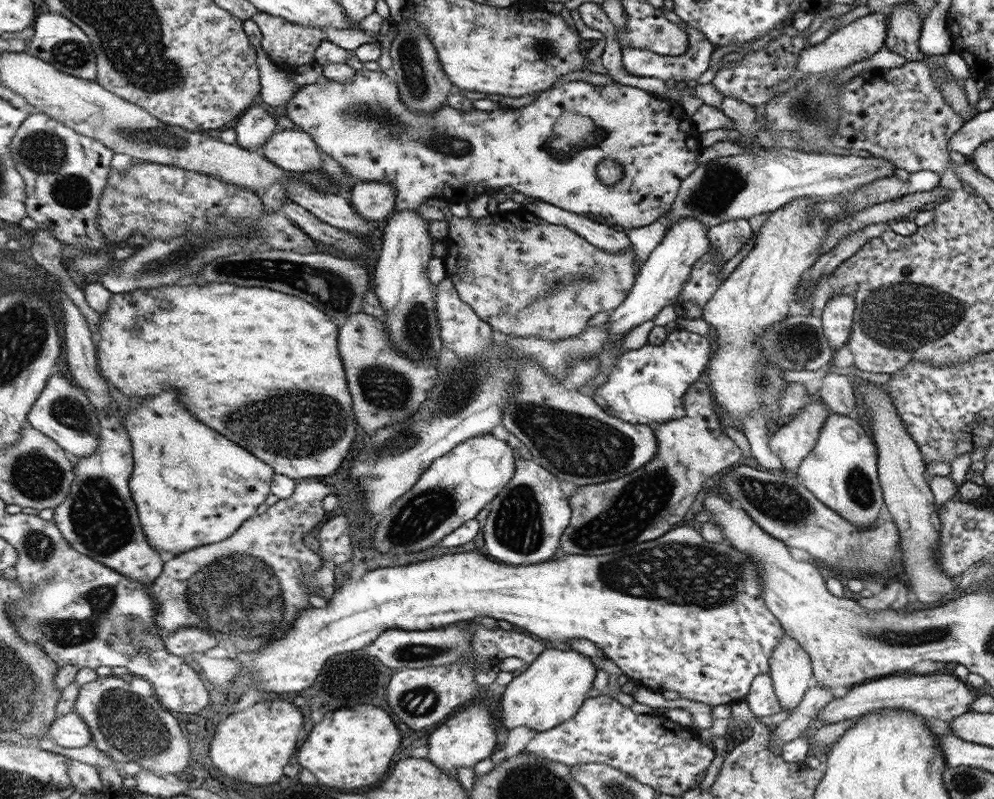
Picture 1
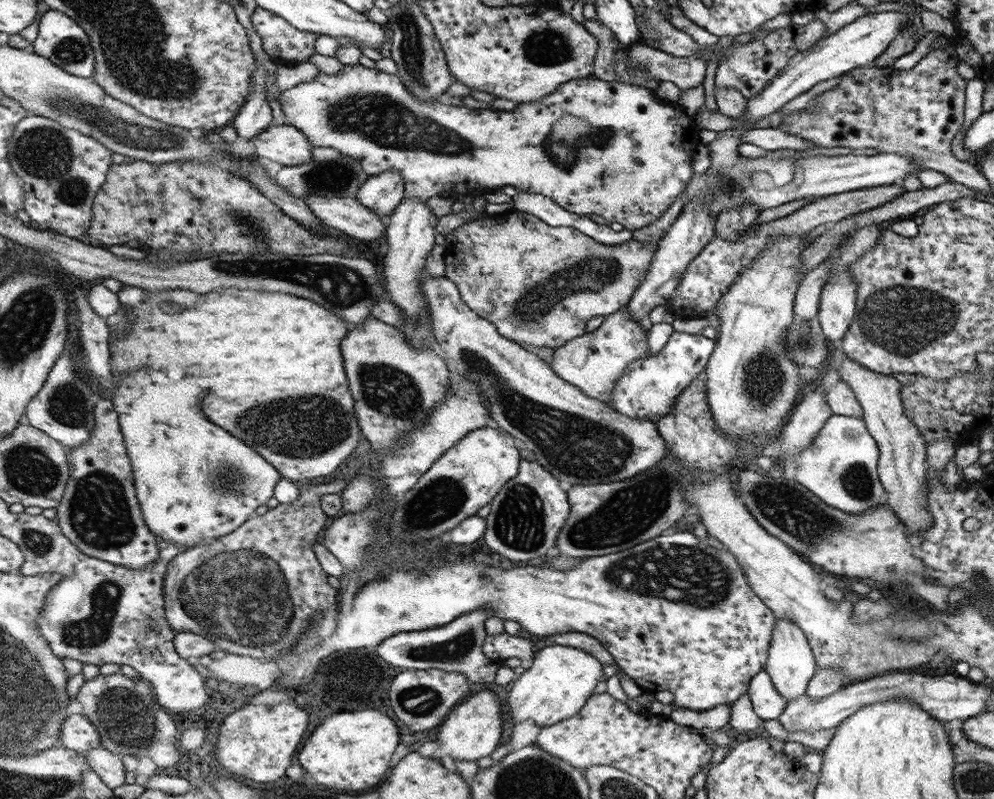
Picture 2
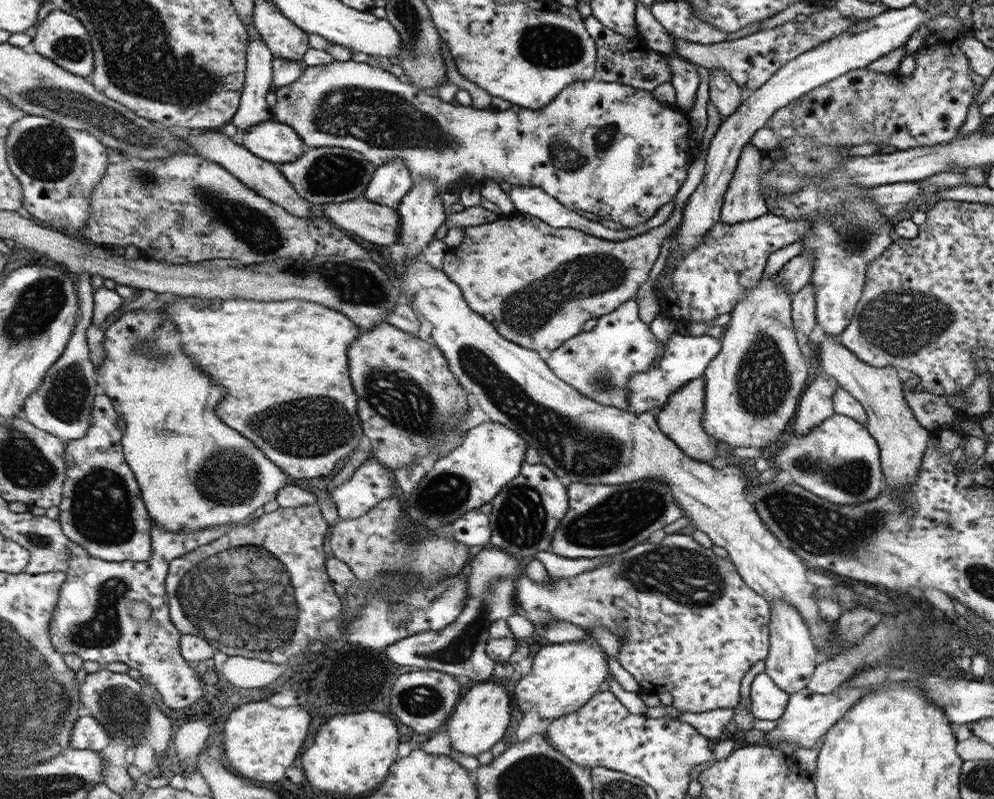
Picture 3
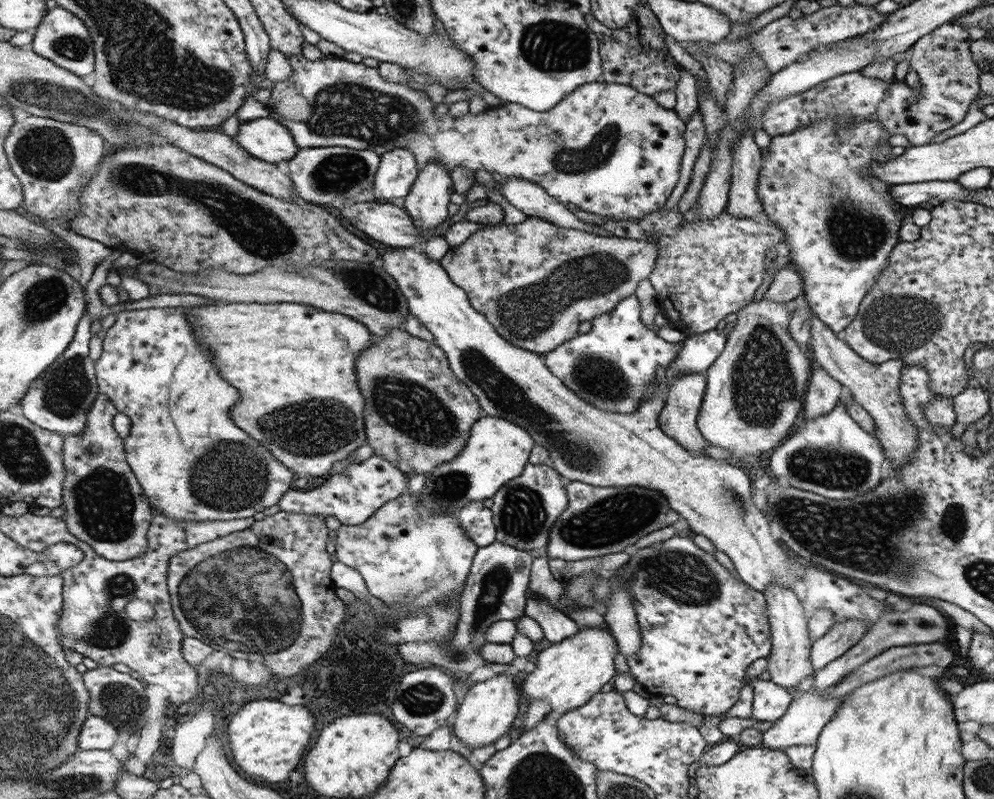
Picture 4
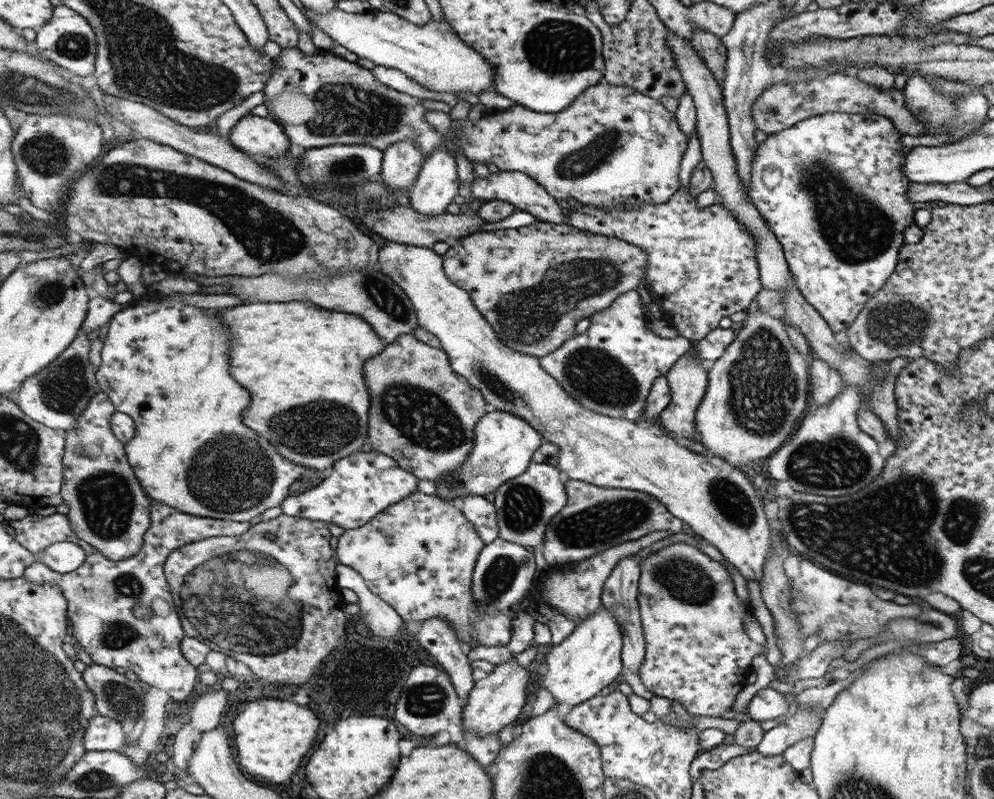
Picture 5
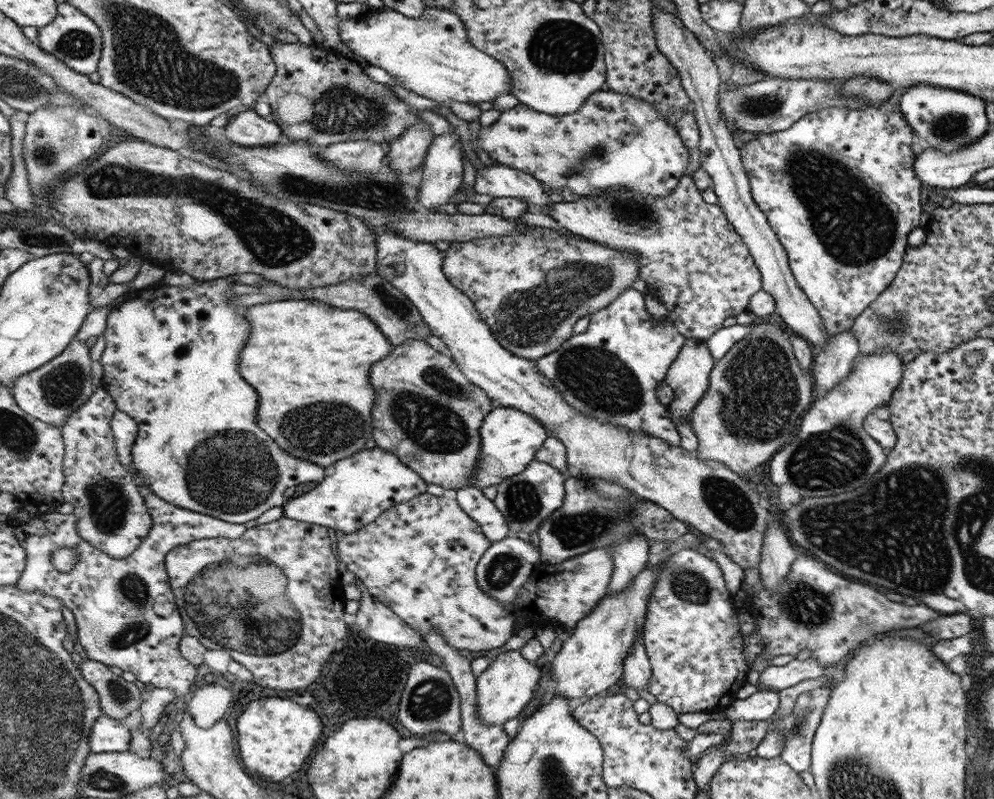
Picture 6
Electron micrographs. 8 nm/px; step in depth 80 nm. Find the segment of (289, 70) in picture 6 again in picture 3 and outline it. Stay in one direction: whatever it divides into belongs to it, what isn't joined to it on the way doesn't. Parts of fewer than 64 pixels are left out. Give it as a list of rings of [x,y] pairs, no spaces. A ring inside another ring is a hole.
[[[352,59],[345,62],[334,60],[331,63],[323,65],[308,66],[302,61],[300,61],[300,63],[302,63],[303,65],[303,71],[302,74],[299,76],[299,79],[296,80],[296,82],[289,84],[288,86],[280,87],[279,89],[275,90],[275,94],[277,96],[277,104],[276,108],[273,111],[273,119],[278,121],[279,123],[285,122],[287,125],[291,125],[294,129],[296,129],[306,149],[322,147],[340,147],[355,150],[361,152],[370,161],[370,164],[374,166],[374,170],[376,170],[376,168],[380,168],[382,164],[386,164],[386,161],[389,161],[390,159],[396,157],[401,158],[404,161],[404,164],[406,164],[406,168],[410,169],[410,176],[412,176],[412,187],[418,186],[418,184],[420,184],[420,182],[424,182],[424,180],[430,180],[430,182],[434,182],[434,186],[438,187],[438,190],[440,190],[440,192],[444,192],[444,190],[446,189],[446,185],[450,185],[450,182],[454,182],[454,180],[460,180],[460,178],[462,178],[462,181],[466,181],[466,178],[474,178],[474,180],[482,180],[483,182],[487,182],[489,180],[494,181],[497,184],[507,182],[513,186],[538,187],[543,192],[546,192],[546,194],[550,194],[550,196],[556,197],[557,201],[560,202],[560,204],[564,205],[565,208],[590,212],[592,214],[596,214],[596,216],[599,216],[602,219],[620,222],[620,224],[622,224],[622,226],[626,229],[632,229],[638,228],[638,226],[642,226],[642,224],[650,220],[650,218],[652,218],[656,213],[658,213],[658,210],[660,210],[660,208],[662,208],[664,204],[668,204],[668,202],[672,202],[672,200],[675,200],[675,196],[680,191],[680,187],[682,187],[682,184],[684,184],[684,180],[686,180],[687,178],[686,166],[688,166],[688,148],[690,148],[690,145],[688,144],[688,133],[690,132],[691,124],[688,124],[688,118],[686,118],[686,116],[682,116],[682,114],[678,114],[678,112],[670,110],[670,107],[664,108],[664,106],[662,106],[660,102],[654,102],[654,98],[652,98],[652,94],[650,94],[650,91],[648,90],[634,88],[627,84],[618,84],[611,83],[610,81],[594,80],[592,78],[586,81],[574,82],[573,84],[571,84],[570,87],[566,87],[565,90],[560,95],[558,95],[557,98],[553,100],[553,102],[549,104],[549,106],[546,106],[544,108],[532,109],[524,108],[520,105],[511,105],[506,110],[496,109],[492,107],[484,110],[478,110],[477,108],[472,108],[471,106],[466,107],[462,105],[452,105],[451,103],[445,103],[444,101],[441,101],[439,97],[426,95],[426,93],[424,93],[424,89],[420,88],[420,86],[416,86],[414,84],[410,84],[409,82],[405,82],[405,80],[401,80],[400,78],[396,77],[396,75],[385,71],[381,66],[374,67],[365,62],[352,61]]]

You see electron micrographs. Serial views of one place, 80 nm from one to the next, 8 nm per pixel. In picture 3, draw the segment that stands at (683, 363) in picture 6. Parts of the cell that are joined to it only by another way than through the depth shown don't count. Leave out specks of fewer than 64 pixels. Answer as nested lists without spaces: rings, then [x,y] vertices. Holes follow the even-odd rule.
[[[696,377],[690,382],[684,383],[667,398],[663,408],[657,411],[657,423],[660,425],[661,431],[670,436],[670,440],[673,440],[674,444],[678,445],[678,448],[686,452],[690,458],[716,465],[721,463],[716,451],[717,447],[720,450],[724,445],[702,428],[705,391],[705,380],[702,380],[702,377]]]

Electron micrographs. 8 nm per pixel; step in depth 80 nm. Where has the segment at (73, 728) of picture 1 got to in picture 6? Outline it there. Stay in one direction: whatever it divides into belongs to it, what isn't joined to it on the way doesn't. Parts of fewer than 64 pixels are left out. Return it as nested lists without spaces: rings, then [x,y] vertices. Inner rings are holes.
[[[102,717],[94,724],[89,744],[92,752],[124,752],[128,751],[132,735],[130,731],[121,724],[121,721],[112,718]]]

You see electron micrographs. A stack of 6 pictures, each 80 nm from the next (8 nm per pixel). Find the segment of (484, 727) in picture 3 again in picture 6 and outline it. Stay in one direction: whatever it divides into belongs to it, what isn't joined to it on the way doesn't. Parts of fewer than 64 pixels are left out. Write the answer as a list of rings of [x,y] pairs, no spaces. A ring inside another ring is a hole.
[[[520,651],[498,654],[488,669],[477,677],[477,712],[482,722],[490,726],[503,726],[507,720],[518,717],[534,696],[538,680],[540,668],[528,662]]]

